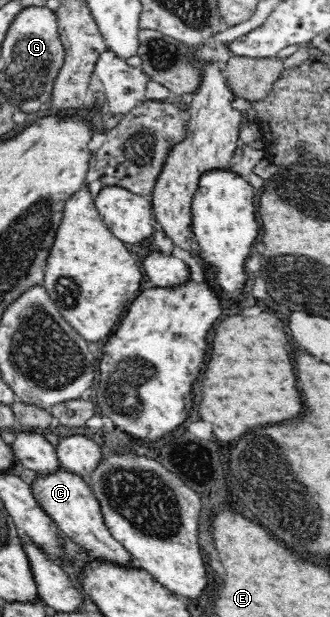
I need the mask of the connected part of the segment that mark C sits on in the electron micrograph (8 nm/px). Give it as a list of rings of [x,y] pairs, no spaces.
[[[60,467],[56,472],[47,475],[38,474],[37,478],[29,485],[33,489],[34,499],[57,524],[59,530],[62,530],[76,544],[80,544],[93,558],[110,561],[110,563],[120,563],[126,567],[135,566],[127,548],[124,548],[112,536],[109,528],[105,525],[100,503],[80,475]]]

